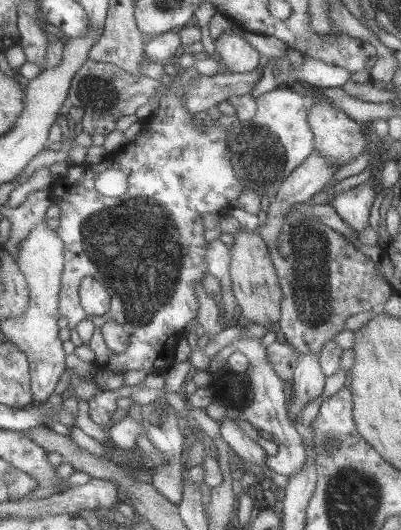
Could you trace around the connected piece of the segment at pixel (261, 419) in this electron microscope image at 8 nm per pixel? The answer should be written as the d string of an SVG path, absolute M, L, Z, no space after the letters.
M244 338L222 348L218 354L211 358L210 374L215 374L222 364L229 361L229 357L235 351L245 353L246 357L249 357L252 363L250 374L250 385L253 390L252 403L249 406L236 407L236 405L226 405L216 399L207 406L207 415L217 423L221 423L224 419L245 420L253 427L255 426L270 433L273 436L274 442L278 445L278 448L275 455L268 455L268 457L266 457L266 463L264 463L264 465L278 474L290 477L304 467L307 453L301 433L298 431L297 426L292 423L292 420L290 420L290 400L286 397L286 381L279 376L279 373L274 371L272 364L269 362L267 347L264 347L264 345L260 343L260 338Z

